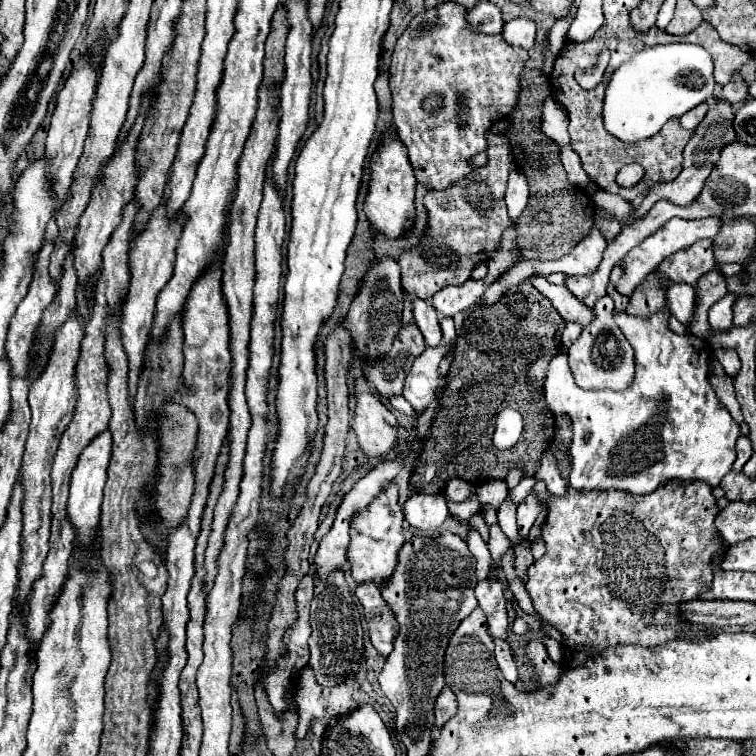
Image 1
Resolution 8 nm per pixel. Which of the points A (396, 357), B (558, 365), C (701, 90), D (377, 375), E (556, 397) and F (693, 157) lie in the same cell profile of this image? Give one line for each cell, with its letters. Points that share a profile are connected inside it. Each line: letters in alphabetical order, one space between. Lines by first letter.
A D
B E
C
F

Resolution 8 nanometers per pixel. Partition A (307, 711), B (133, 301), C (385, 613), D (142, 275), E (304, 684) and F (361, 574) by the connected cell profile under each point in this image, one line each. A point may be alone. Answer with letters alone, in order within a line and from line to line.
A E
B D
C
F

